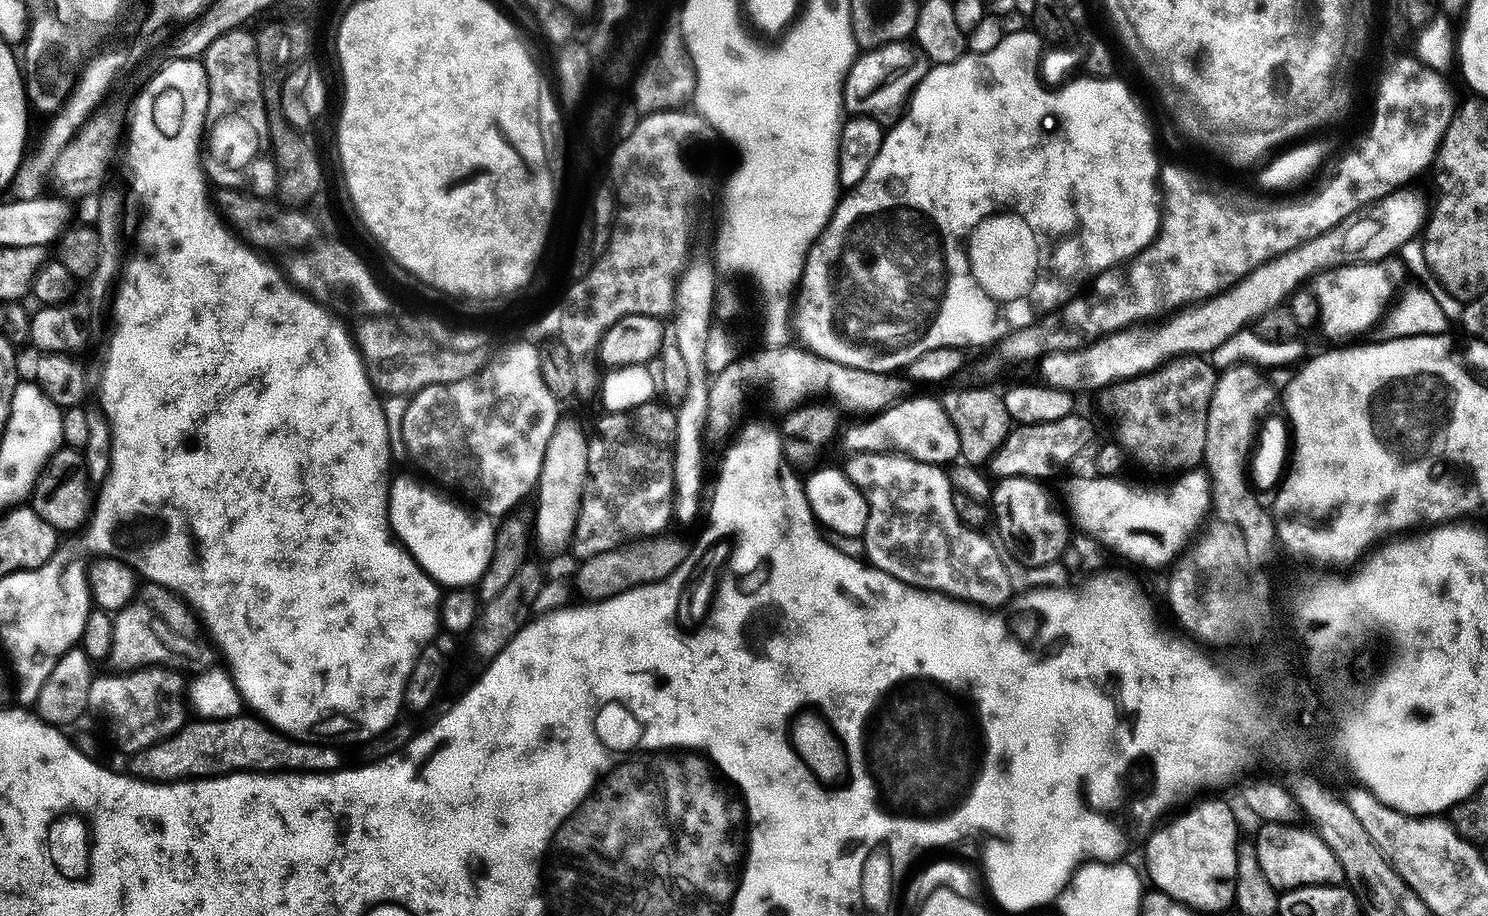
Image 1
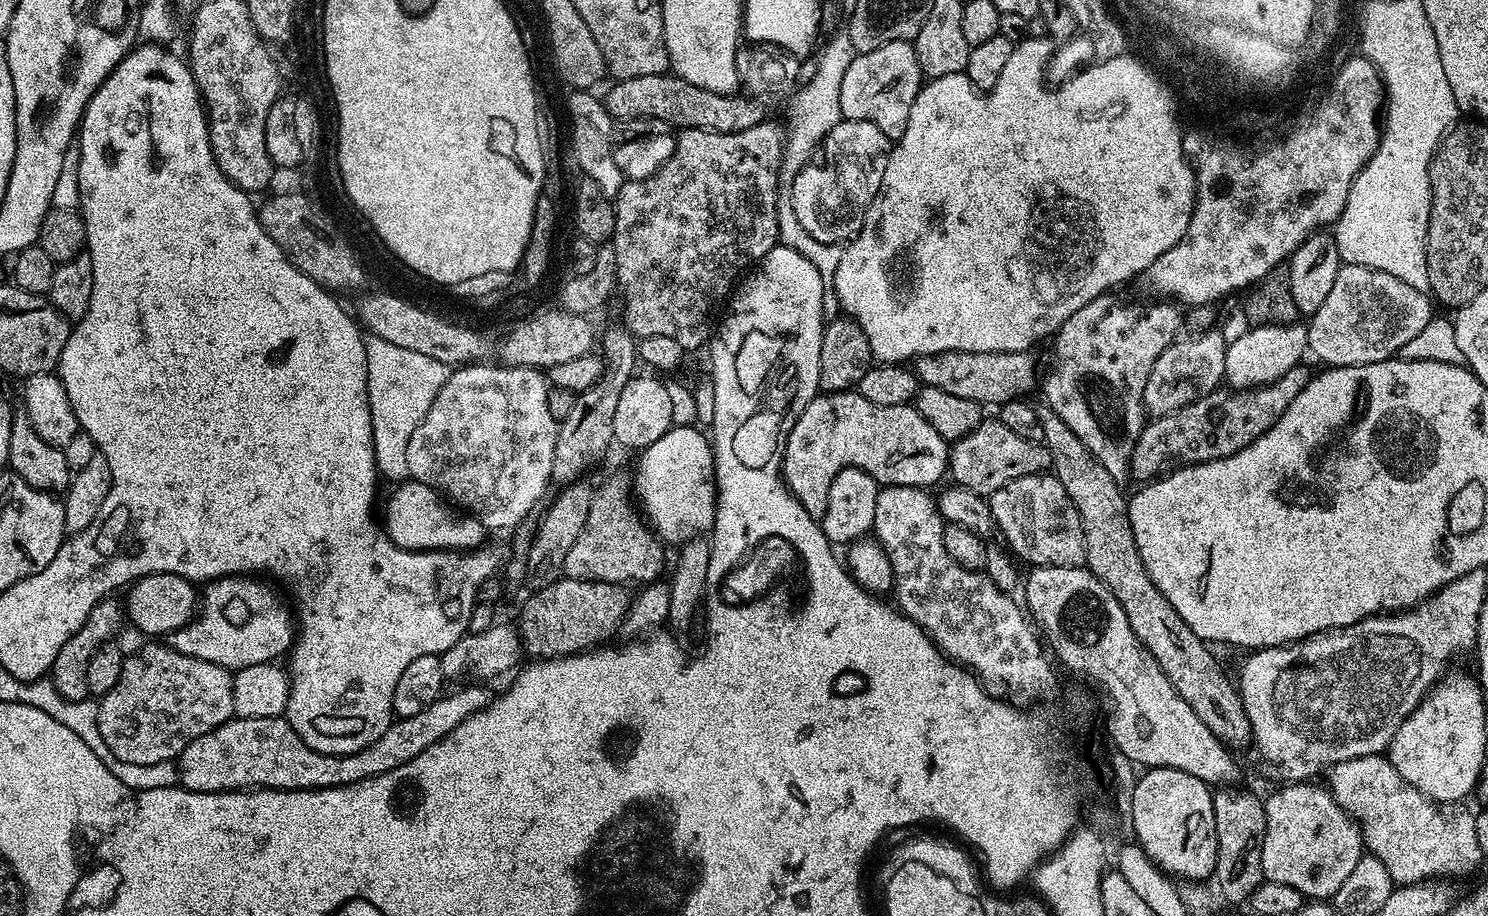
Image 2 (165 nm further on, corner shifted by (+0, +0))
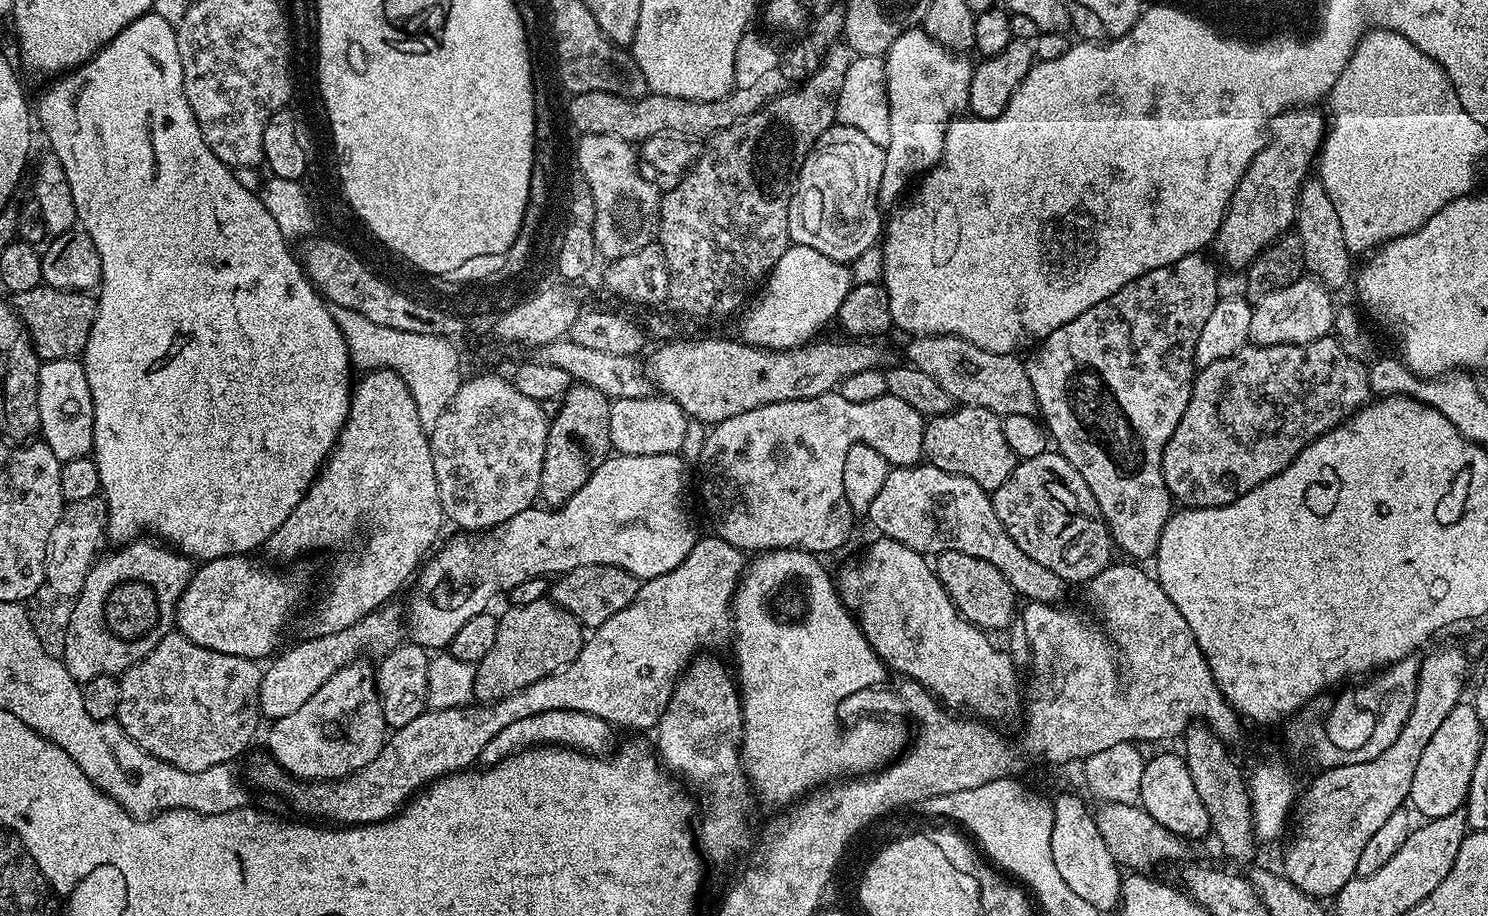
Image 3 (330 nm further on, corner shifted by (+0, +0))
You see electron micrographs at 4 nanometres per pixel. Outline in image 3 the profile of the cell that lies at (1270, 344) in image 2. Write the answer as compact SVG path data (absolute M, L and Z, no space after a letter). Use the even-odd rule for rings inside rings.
M1308 274L1301 276L1290 286L1282 286L1282 290L1274 290L1274 294L1266 294L1262 299L1255 301L1252 309L1249 341L1262 346L1274 346L1275 344L1305 344L1322 339L1334 328L1337 311L1332 308L1332 296L1333 293L1329 289Z

